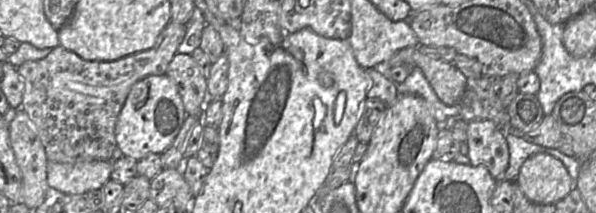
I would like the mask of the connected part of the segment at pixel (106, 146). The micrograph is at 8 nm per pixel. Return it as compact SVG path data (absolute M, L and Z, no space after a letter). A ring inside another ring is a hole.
M170 21L158 36L151 49L133 54L116 61L86 61L64 47L58 45L41 60L26 61L17 71L24 82L21 108L35 124L46 157L49 161L75 164L76 162L112 161L117 148L115 127L119 114L132 86L151 75L164 75L168 65L184 39L187 25Z

